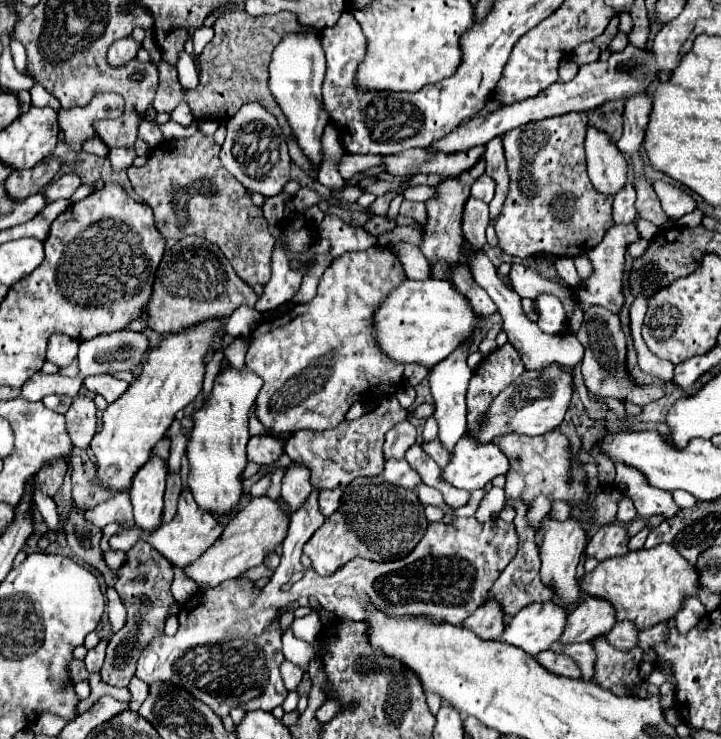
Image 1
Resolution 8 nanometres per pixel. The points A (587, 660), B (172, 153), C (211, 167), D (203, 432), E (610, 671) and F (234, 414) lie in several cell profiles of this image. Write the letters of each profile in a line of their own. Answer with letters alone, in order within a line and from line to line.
A
B C
D F
E

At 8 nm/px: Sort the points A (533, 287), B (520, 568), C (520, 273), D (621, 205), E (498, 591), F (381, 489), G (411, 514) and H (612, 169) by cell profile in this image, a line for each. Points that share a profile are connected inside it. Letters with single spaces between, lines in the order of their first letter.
A C
B E
D
F G
H

